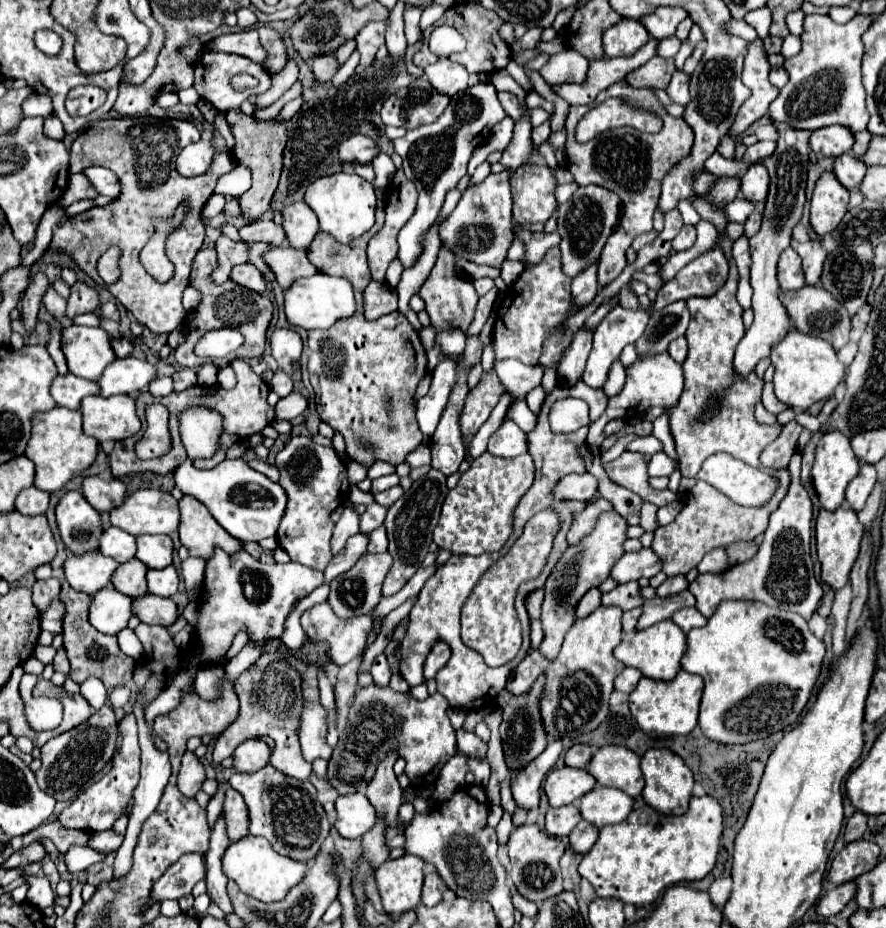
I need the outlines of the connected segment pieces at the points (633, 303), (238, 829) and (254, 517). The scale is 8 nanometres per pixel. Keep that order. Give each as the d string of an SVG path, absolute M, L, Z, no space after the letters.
M629 283L622 287L619 294L619 304L624 308L636 308L640 310L640 303L638 297L632 291Z
M234 788L226 790L224 798L224 820L226 820L226 832L230 842L240 840L242 836L248 834L248 810L242 800L242 794L236 792Z
M222 460L210 470L198 470L192 464L182 464L174 472L174 482L182 494L198 498L216 522L240 542L260 542L262 538L274 536L282 516L286 514L288 496L282 486L252 470L244 460Z

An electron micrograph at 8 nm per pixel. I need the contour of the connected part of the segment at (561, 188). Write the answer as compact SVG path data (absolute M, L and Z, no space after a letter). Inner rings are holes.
M558 184L556 186L556 200L558 200L558 204L564 204L574 194L576 188L578 188L576 184Z

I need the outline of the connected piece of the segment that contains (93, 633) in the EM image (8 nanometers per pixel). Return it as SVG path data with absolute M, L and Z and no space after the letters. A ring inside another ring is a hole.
M62 582L60 600L66 604L66 618L64 618L62 628L64 628L64 648L66 648L68 660L72 664L70 678L80 684L88 676L96 676L104 682L106 688L116 688L116 686L122 686L122 684L130 682L132 674L134 674L134 668L136 668L136 660L132 656L126 656L120 650L116 636L102 634L88 622L90 596L84 594L84 592L76 592L76 590L72 590L72 586L68 586L68 582Z

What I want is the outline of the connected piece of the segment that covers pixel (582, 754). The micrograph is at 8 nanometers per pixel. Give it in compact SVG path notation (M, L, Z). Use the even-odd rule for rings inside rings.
M574 744L568 752L566 752L566 756L564 756L564 762L566 762L566 766L570 766L570 768L586 768L588 766L588 762L590 762L590 758L592 758L592 748L590 746L586 746L586 744Z

